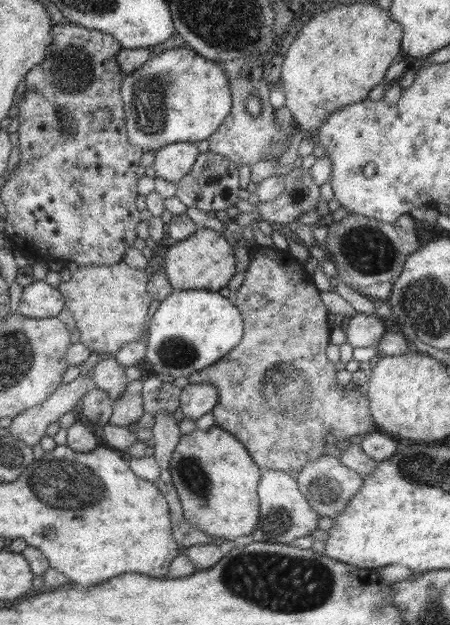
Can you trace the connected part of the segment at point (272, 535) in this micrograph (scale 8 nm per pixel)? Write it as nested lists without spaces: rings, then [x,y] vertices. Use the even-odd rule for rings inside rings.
[[[262,470],[257,488],[259,494],[259,524],[252,534],[252,542],[274,542],[292,545],[296,538],[311,536],[318,528],[320,513],[314,512],[300,492],[298,481],[287,472]]]

